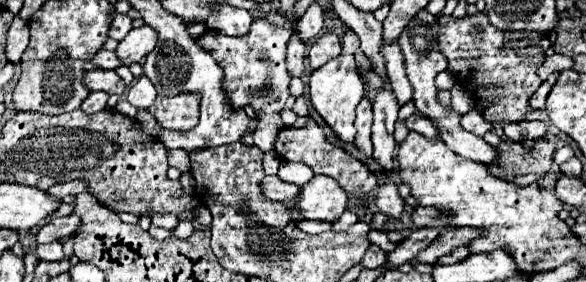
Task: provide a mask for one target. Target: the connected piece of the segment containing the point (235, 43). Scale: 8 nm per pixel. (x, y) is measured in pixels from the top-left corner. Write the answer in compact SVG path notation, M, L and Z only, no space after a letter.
M255 19L251 31L243 37L227 37L217 31L207 31L199 37L199 45L215 55L215 61L223 67L225 75L247 75L247 103L259 113L259 125L253 133L253 141L261 151L271 151L283 121L279 111L289 97L289 73L285 67L285 45L291 37L289 27L273 27L269 21Z

